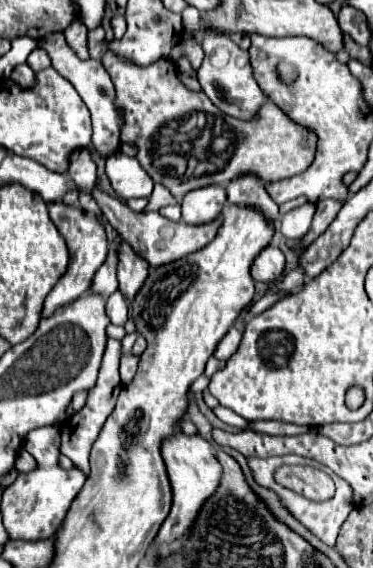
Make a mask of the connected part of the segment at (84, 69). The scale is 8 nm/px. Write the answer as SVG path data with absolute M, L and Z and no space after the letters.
M62 33L50 35L50 37L46 35L46 39L42 39L40 45L42 45L42 49L48 51L54 69L58 69L74 85L74 89L78 91L78 95L82 97L82 101L90 109L90 115L92 115L92 145L94 145L94 149L100 155L112 155L112 153L116 153L120 149L122 109L118 111L118 107L114 103L116 101L116 91L114 91L112 79L106 73L104 65L100 61L94 61L94 59L88 59L88 61L78 59L76 53L68 47L68 43L66 43L66 39L64 39Z

